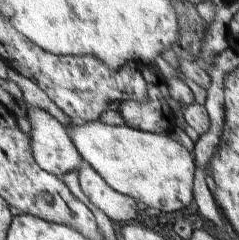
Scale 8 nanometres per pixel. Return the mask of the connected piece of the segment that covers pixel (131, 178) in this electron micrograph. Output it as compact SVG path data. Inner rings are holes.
M88 121L81 125L71 123L71 128L68 128L71 139L74 141L77 151L80 156L114 190L122 194L135 198L138 202L144 202L146 206L158 208L162 212L177 212L185 206L188 206L193 195L193 186L195 179L196 163L192 152L189 152L182 144L176 142L168 134L161 135L156 133L149 133L148 131L141 131L130 128L125 124L122 126L112 126L103 123L102 121Z

